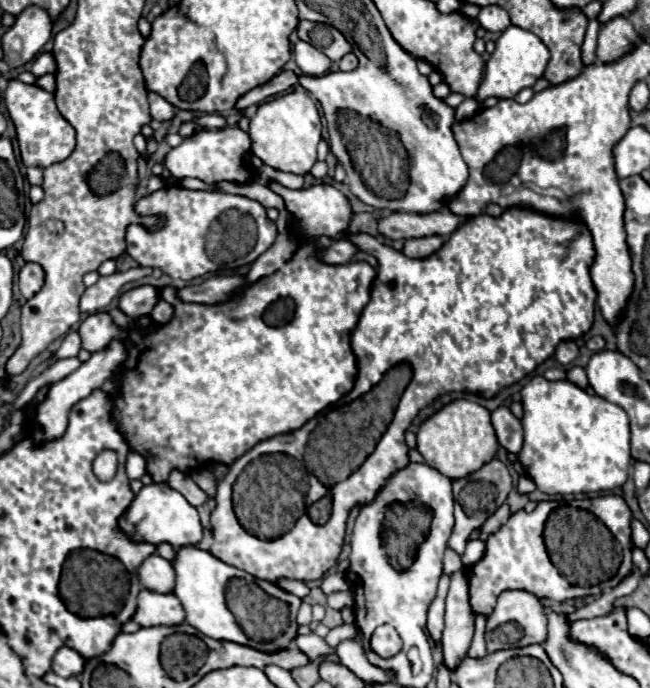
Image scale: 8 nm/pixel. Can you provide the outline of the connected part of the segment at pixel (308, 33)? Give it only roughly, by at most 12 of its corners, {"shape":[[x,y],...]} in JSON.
{"shape":[[301,20],[297,36],[333,62],[353,52],[329,24]]}

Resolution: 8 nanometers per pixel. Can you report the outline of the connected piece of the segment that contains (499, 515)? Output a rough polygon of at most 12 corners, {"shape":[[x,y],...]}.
{"shape":[[507,504],[499,506],[481,526],[481,540],[507,522]]}

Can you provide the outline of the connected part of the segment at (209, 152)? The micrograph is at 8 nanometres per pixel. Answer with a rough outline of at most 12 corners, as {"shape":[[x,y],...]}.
{"shape":[[241,128],[195,130],[171,148],[173,178],[247,182]]}

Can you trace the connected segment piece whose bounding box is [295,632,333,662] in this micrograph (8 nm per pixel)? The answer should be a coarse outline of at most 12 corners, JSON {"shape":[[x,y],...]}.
{"shape":[[317,634],[297,636],[295,646],[311,662],[333,652]]}

